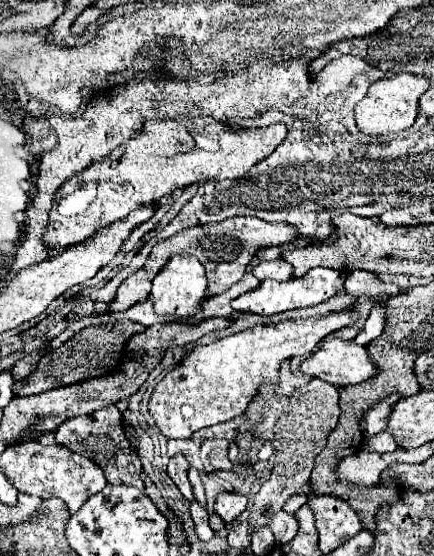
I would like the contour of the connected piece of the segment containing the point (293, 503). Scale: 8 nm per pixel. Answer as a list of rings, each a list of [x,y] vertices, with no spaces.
[[[309,491],[307,494],[294,494],[286,502],[286,504],[283,507],[283,510],[290,514],[295,513],[301,506],[303,506],[306,503],[308,496],[311,494],[311,491]]]

